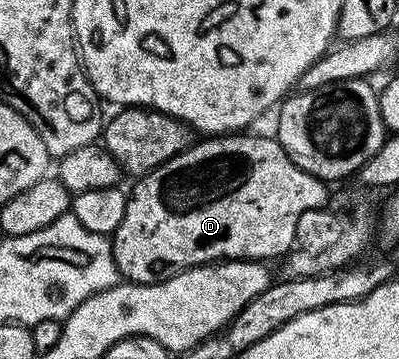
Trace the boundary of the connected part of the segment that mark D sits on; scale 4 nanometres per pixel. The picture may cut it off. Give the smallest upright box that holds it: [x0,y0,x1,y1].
[110,132,328,286]

